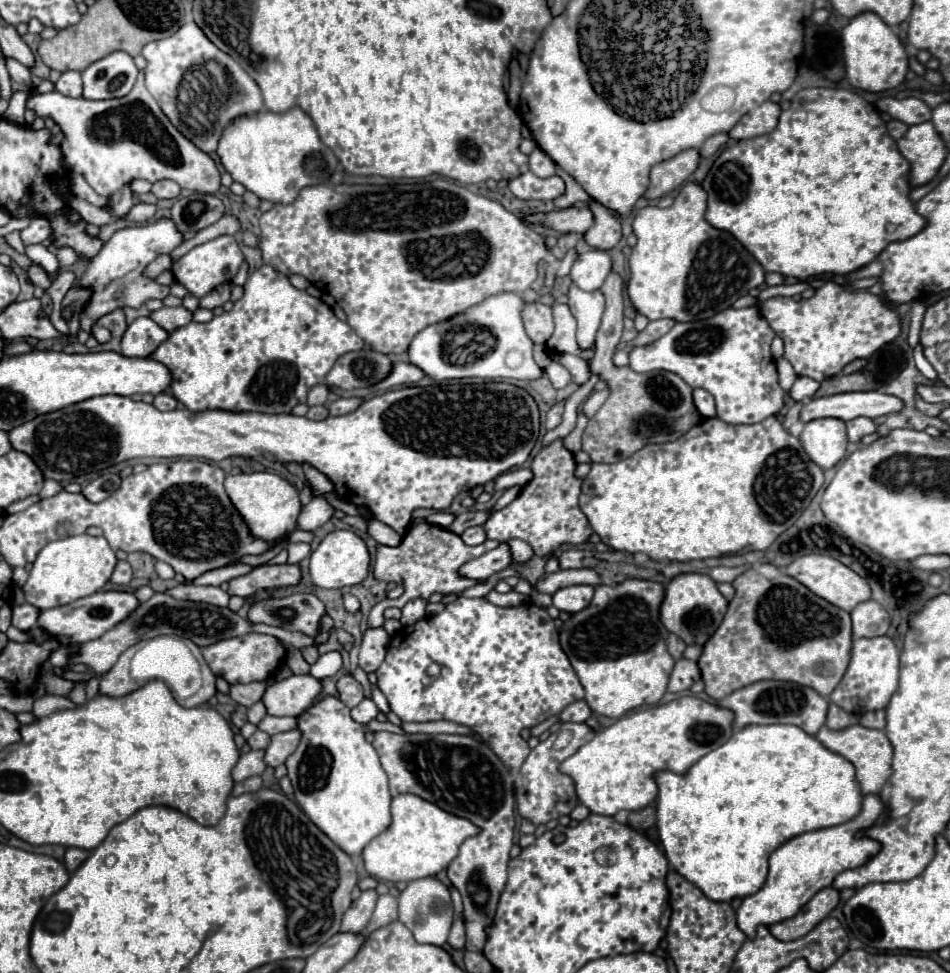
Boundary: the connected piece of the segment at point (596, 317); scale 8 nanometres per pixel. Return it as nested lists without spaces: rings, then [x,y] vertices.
[[[571,284],[567,298],[569,298],[569,308],[579,324],[577,342],[581,348],[591,348],[595,344],[595,332],[599,330],[601,316],[605,310],[605,296],[601,294],[601,290],[585,292]]]

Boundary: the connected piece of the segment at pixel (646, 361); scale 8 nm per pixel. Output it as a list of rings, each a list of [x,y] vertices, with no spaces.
[[[729,308],[701,322],[677,322],[653,344],[635,348],[629,356],[629,366],[635,372],[675,372],[691,388],[703,388],[713,394],[717,418],[729,424],[755,424],[783,408],[785,390],[777,382],[777,368],[771,356],[773,338],[773,328],[757,308]]]

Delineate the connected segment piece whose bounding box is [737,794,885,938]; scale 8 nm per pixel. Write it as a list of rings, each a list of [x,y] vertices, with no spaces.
[[[867,794],[859,816],[855,816],[853,820],[839,826],[799,834],[783,846],[779,846],[769,858],[769,874],[763,888],[747,896],[737,910],[737,926],[745,932],[745,936],[753,938],[757,926],[761,924],[771,926],[775,922],[793,918],[793,914],[797,914],[805,906],[805,902],[813,898],[813,894],[831,886],[837,874],[849,868],[863,866],[869,858],[873,858],[881,850],[881,844],[867,836],[855,838],[855,834],[859,830],[867,830],[869,826],[873,826],[877,818],[883,814],[883,808],[885,804],[881,802],[879,794]]]

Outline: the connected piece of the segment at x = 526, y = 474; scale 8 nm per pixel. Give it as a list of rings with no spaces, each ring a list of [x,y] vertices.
[[[517,468],[517,470],[511,470],[511,472],[497,478],[495,490],[505,490],[505,488],[511,488],[511,486],[525,486],[531,478],[533,478],[531,468]]]

